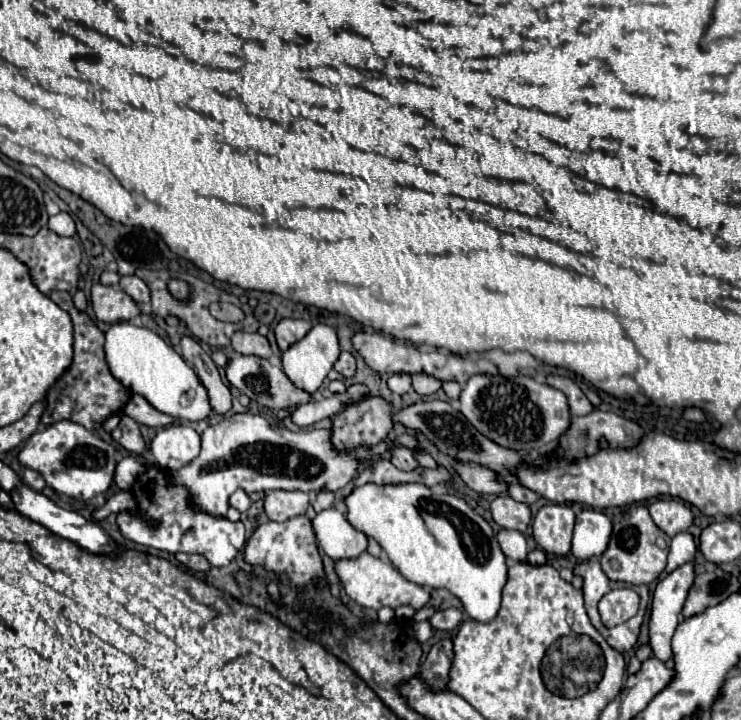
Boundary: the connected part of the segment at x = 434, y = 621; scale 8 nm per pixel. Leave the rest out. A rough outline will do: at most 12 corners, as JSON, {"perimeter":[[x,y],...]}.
{"perimeter":[[458,608],[436,610],[434,630],[454,630],[462,622]]}

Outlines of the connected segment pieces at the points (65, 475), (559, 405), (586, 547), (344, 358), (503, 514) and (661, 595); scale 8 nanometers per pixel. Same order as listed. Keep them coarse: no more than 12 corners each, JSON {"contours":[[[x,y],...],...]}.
{"contours":[[[68,420],[32,434],[22,466],[92,500],[114,482],[116,448]],[[474,374],[460,412],[520,454],[556,446],[566,396],[532,376]],[[584,508],[576,516],[572,554],[578,560],[608,548],[612,520]],[[342,352],[334,370],[346,378],[354,376],[356,360],[350,352]],[[498,496],[490,504],[500,528],[526,532],[530,508]],[[694,564],[658,582],[650,614],[650,646],[672,658]]]}

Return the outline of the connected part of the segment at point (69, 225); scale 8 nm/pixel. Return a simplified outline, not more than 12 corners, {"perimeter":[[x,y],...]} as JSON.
{"perimeter":[[66,212],[52,216],[48,228],[58,236],[76,234]]}

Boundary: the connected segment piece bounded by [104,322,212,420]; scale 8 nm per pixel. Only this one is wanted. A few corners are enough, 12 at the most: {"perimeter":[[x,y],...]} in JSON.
{"perimeter":[[118,322],[112,376],[156,410],[212,414],[194,370],[152,330]]}

